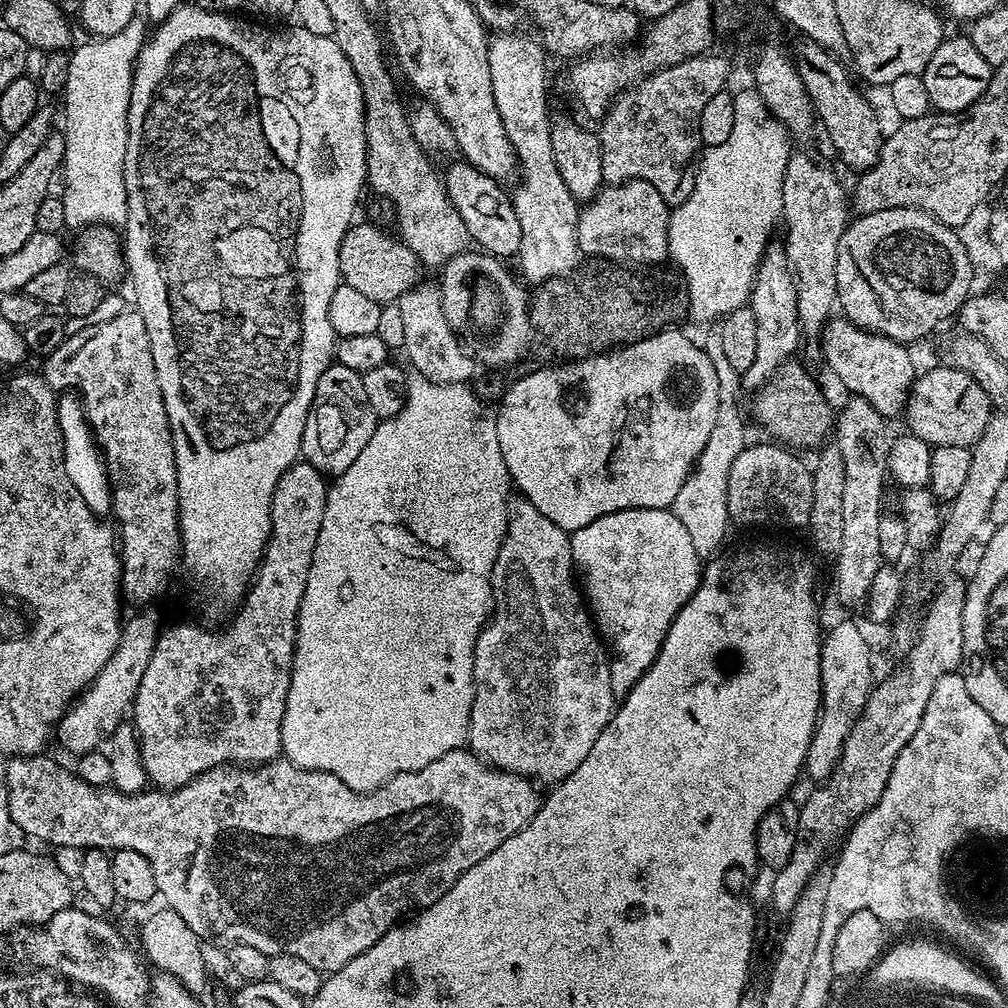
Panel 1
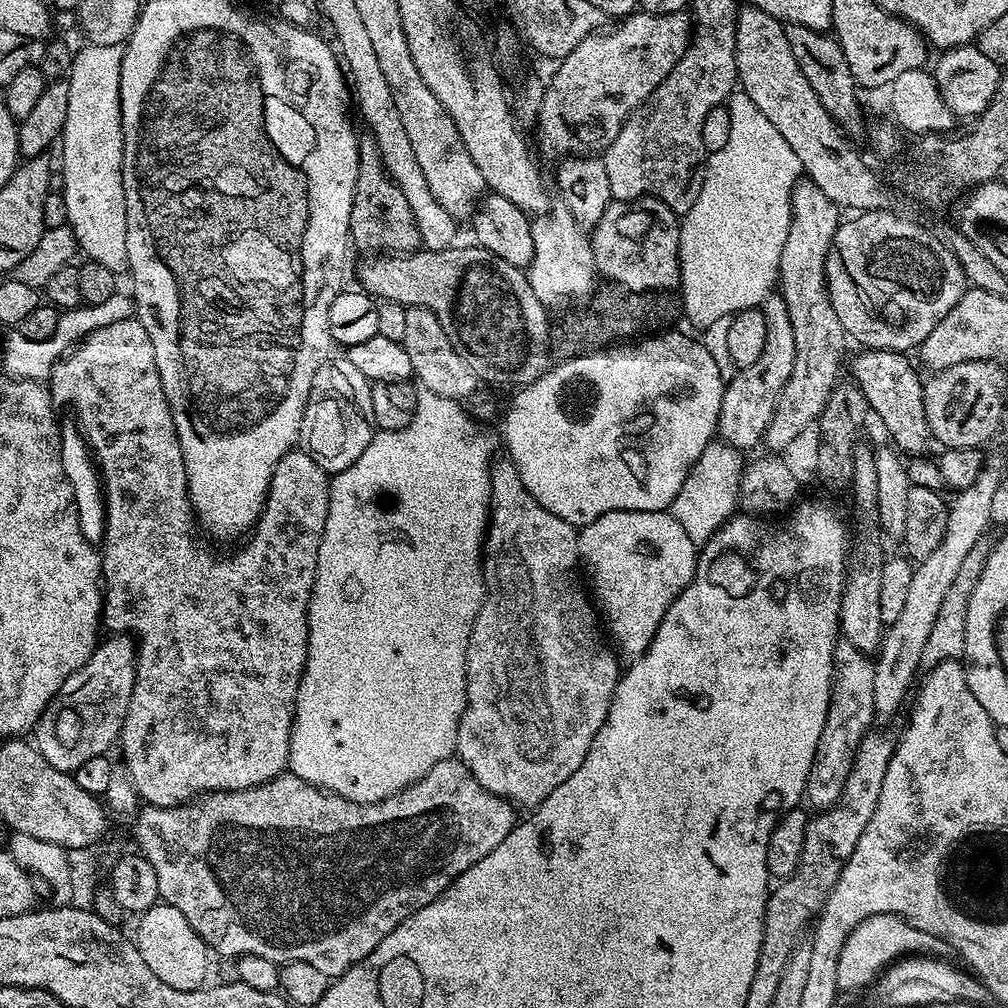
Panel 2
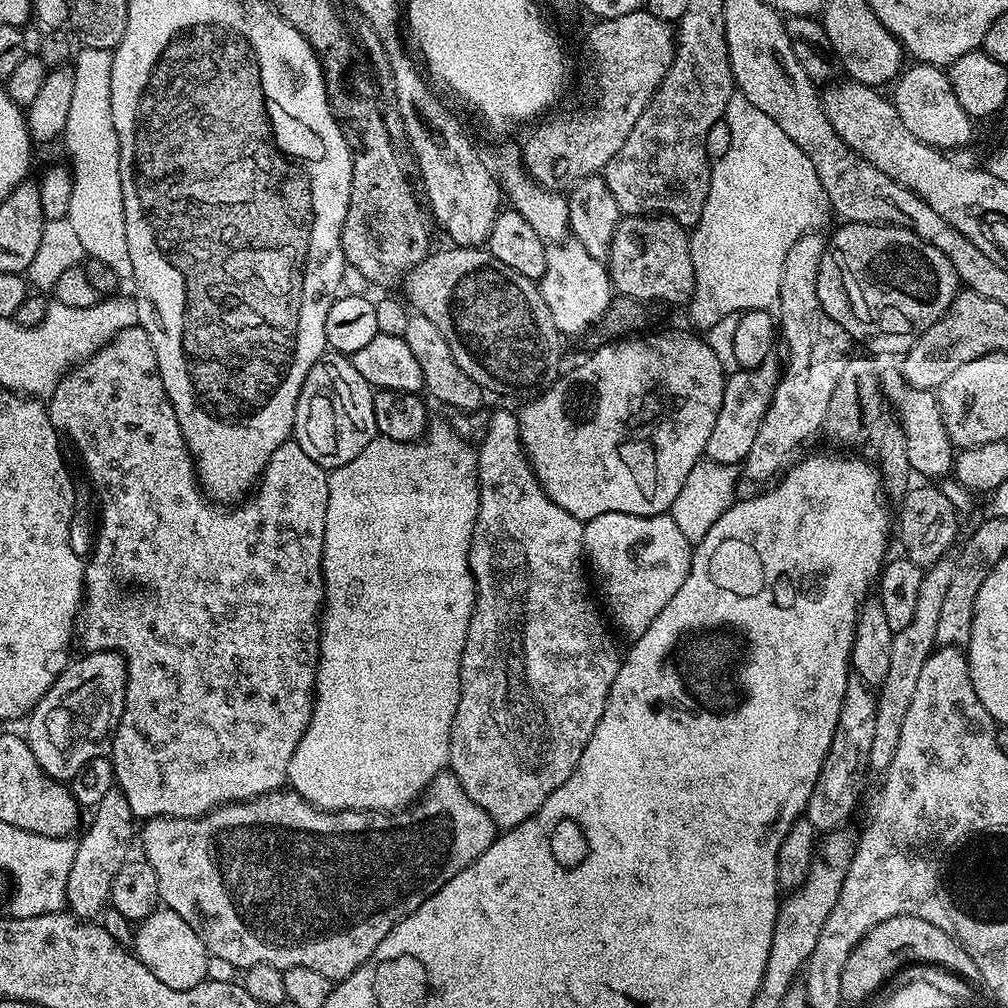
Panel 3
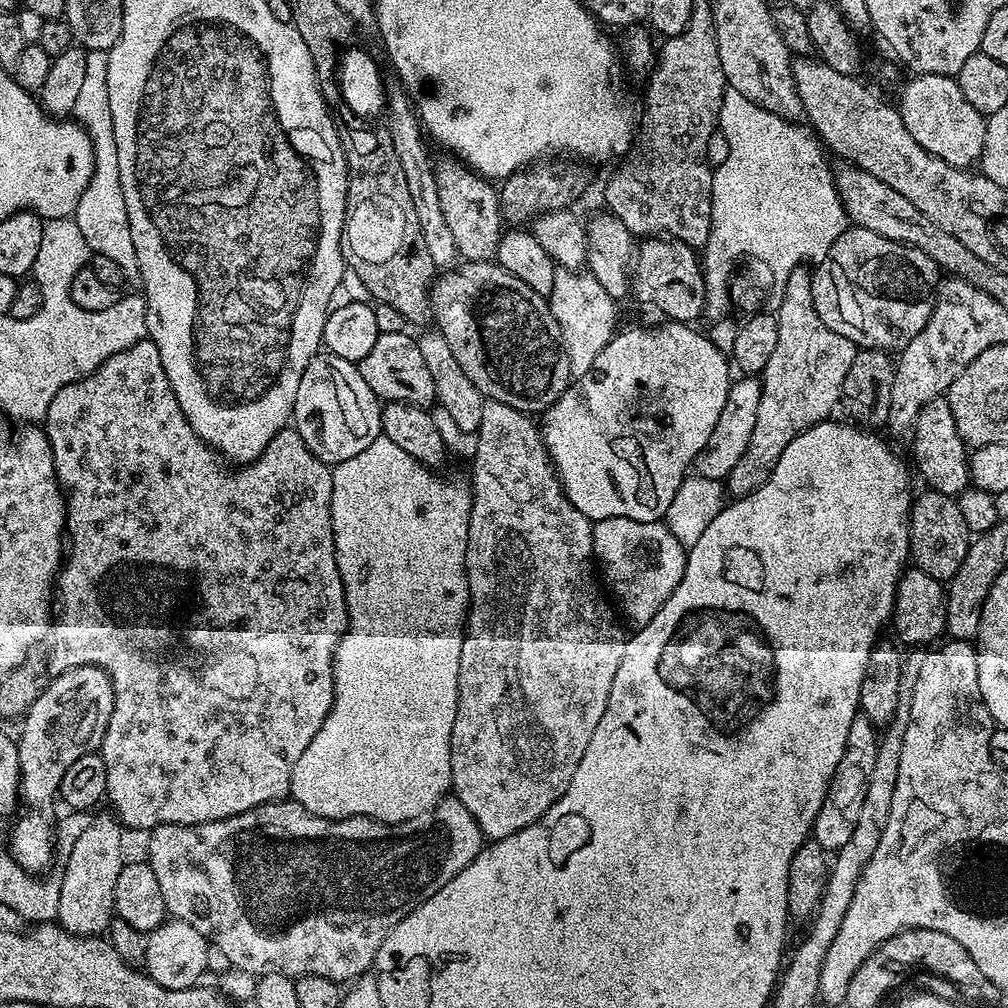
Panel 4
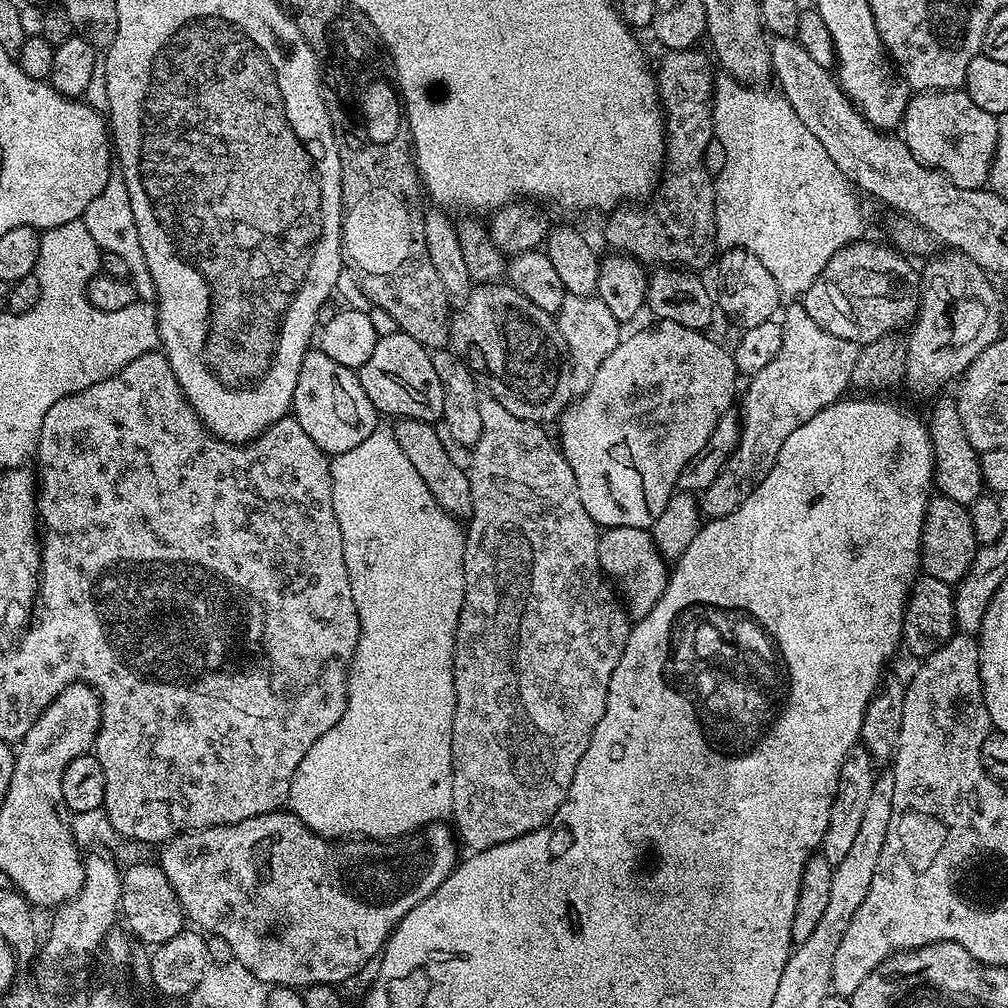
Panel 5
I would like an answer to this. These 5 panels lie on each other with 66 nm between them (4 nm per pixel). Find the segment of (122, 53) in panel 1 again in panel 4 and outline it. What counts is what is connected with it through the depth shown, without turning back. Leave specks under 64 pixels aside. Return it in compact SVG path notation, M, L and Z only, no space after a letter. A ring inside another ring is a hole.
M88 52L86 60L86 75L84 85L78 94L78 102L74 102L74 116L83 128L88 129L88 137L94 146L94 174L82 194L74 213L78 222L78 230L82 230L82 238L91 246L93 253L110 258L119 265L124 274L127 287L136 290L142 285L142 270L138 270L138 254L134 254L134 238L130 238L130 222L126 214L126 198L122 194L122 182L118 174L118 146L114 142L114 118L110 118L110 90L106 90L106 66L108 54L106 52Z

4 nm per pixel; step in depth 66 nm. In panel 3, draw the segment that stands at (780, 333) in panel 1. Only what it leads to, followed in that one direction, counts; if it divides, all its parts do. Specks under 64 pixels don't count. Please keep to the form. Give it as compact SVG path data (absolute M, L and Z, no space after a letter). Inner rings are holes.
M775 359L762 362L757 368L746 368L729 375L724 381L722 406L718 410L718 419L714 422L714 430L710 430L710 442L706 442L704 456L719 464L743 465L746 454L750 454L750 446L754 446L754 438L758 438L758 426L762 426L762 418L766 418L766 410L774 398L774 392L780 381L782 368Z

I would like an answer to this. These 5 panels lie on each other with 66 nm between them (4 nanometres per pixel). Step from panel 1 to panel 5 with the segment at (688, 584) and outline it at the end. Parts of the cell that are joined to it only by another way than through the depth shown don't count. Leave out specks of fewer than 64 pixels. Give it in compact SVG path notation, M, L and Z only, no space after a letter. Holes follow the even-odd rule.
M634 526L603 529L600 533L598 558L600 559L600 569L618 589L629 617L633 621L637 621L646 614L650 614L650 610L654 610L658 598L662 598L670 575L669 561L660 551L651 531Z

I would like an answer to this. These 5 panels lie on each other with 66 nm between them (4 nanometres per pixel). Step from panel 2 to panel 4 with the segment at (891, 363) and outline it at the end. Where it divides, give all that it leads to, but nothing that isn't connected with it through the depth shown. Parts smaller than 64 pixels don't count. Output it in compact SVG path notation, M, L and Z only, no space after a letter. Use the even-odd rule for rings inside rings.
M936 396L930 403L925 404L924 409L916 416L914 435L911 440L913 456L911 459L914 461L915 471L918 476L918 471L920 471L921 478L928 483L925 485L931 491L956 498L965 488L969 487L968 457L970 448L961 438L958 426L954 426L954 414L950 410L947 397Z

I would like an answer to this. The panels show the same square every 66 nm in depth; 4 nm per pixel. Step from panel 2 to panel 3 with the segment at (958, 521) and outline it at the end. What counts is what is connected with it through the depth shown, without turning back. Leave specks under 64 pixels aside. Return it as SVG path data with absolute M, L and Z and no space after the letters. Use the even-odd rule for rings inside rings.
M945 558L924 572L922 586L918 592L918 603L914 605L914 618L910 626L906 626L901 632L893 635L890 646L890 670L886 670L886 678L880 685L876 696L874 743L870 745L870 762L868 763L873 773L887 773L888 768L894 762L894 754L902 738L902 725L906 722L906 710L910 710L910 701L913 700L914 690L918 687L922 666L926 666L926 658L937 647L938 614L942 611L946 589L950 586L952 566L953 561Z

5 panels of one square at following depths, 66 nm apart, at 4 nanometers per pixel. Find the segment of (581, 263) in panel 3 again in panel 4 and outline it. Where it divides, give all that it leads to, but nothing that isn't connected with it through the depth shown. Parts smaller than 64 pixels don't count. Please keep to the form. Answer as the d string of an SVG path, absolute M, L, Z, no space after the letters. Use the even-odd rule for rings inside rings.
M584 270L557 271L552 292L546 299L560 327L563 349L572 350L576 344L588 346L589 352L572 352L569 356L567 353L567 371L573 377L586 374L586 370L594 364L594 358L602 354L604 347L618 331L618 325L616 325L617 301L612 300L610 294L606 294L606 290L602 290L598 278L594 278Z

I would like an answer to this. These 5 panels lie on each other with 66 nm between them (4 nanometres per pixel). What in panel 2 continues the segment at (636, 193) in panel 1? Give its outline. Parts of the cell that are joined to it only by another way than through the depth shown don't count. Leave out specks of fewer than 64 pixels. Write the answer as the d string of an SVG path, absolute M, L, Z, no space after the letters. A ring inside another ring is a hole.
M642 196L632 202L613 202L591 229L592 253L596 271L605 281L629 292L659 294L681 283L680 220L666 202Z

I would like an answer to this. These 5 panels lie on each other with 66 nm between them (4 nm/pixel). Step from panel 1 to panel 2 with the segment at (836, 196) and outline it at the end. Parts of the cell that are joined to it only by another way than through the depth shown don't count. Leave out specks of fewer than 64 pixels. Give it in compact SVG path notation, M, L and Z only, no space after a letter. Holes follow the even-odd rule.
M804 178L792 191L792 218L786 246L782 246L778 290L790 310L796 357L794 370L780 392L780 400L763 438L763 443L769 444L772 450L790 447L811 424L813 427L819 421L832 389L841 379L840 363L844 360L846 341L844 327L838 322L838 314L834 314L828 293L828 253L832 251L836 231L842 223L841 209L816 184Z

